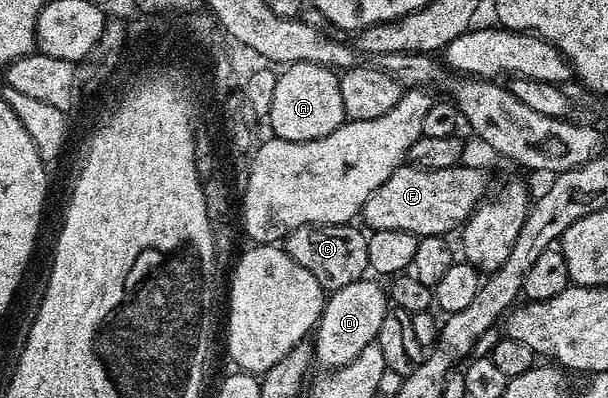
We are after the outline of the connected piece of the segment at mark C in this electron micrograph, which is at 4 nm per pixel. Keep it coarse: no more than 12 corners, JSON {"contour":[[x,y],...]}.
{"contour":[[310,223],[282,240],[327,293],[369,271],[367,235]]}

